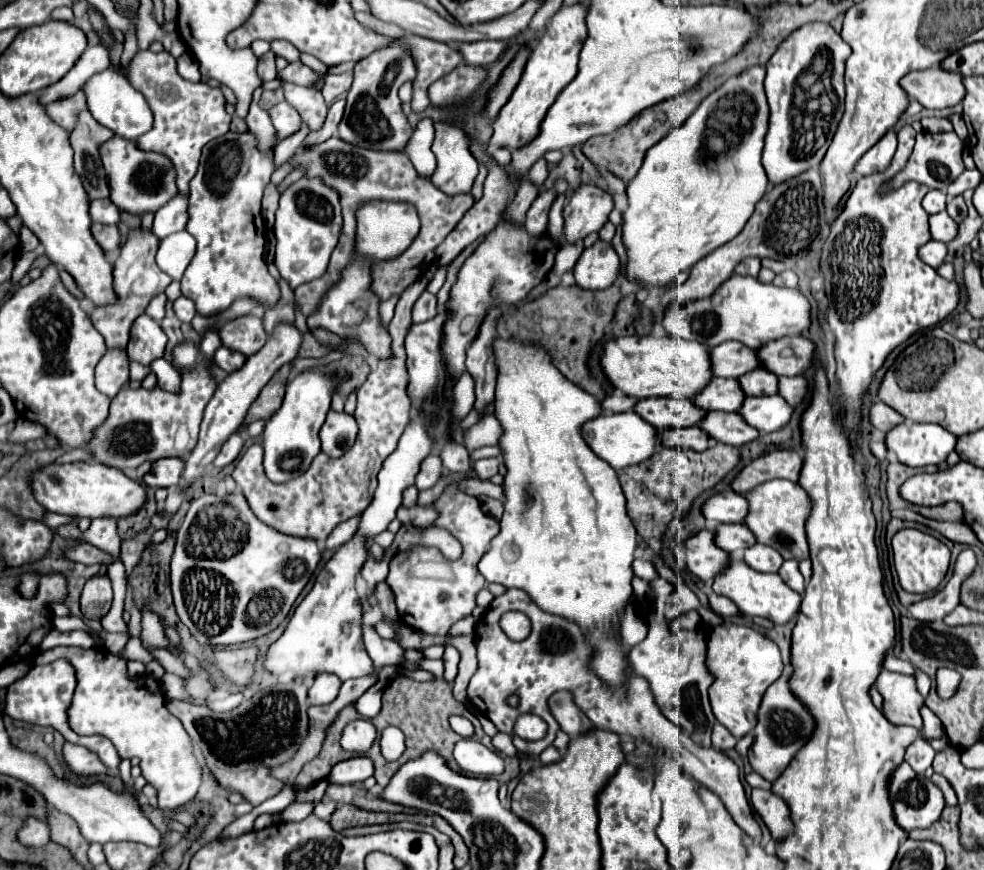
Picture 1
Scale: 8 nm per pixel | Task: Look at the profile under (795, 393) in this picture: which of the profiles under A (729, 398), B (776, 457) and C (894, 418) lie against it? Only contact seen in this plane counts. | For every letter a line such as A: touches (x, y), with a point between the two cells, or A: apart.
A: apart
B: apart
C: apart

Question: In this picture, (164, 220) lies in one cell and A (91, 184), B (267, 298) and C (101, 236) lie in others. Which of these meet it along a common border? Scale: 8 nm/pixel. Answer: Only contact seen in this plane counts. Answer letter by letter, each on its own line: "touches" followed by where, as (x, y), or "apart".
A: apart
B: touches (186, 212)
C: apart

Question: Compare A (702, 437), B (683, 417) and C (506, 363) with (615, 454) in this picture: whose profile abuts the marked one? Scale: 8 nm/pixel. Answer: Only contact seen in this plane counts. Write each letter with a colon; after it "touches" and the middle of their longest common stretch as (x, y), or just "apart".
A: touches (659, 439)
B: touches (646, 420)
C: touches (591, 448)

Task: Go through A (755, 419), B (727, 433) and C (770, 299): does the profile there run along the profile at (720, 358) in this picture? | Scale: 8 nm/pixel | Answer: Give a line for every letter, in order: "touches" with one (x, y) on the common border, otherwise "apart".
A: apart
B: apart
C: touches (736, 340)

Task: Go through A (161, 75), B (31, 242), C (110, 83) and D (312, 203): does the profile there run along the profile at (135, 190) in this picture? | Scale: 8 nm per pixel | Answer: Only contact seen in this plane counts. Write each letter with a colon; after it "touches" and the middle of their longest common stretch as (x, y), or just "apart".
A: touches (164, 155)
B: apart
C: touches (125, 138)
D: apart

